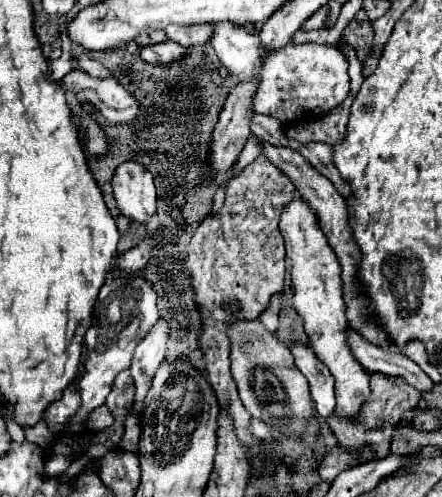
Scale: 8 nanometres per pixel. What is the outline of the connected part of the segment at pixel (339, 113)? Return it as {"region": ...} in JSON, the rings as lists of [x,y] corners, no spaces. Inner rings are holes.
{"region":[[[350,92],[350,96],[344,100],[342,106],[336,106],[332,112],[312,118],[304,124],[286,128],[286,138],[296,140],[300,144],[308,144],[308,142],[324,142],[324,144],[338,144],[344,134],[346,134],[346,124],[348,124],[348,116],[350,116],[350,106],[354,102],[354,94]]]}

